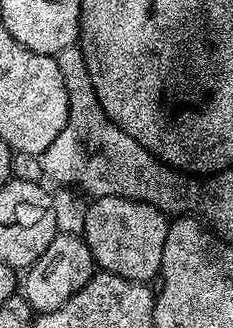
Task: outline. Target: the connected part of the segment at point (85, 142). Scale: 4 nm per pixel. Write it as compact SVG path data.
M81 47L60 50L56 59L68 90L68 120L64 122L64 130L60 130L56 142L52 142L40 158L43 177L47 181L55 180L55 185L81 190L90 198L119 196L139 200L167 214L186 214L194 210L190 208L197 206L201 186L185 184L182 181L185 179L175 169L140 146L136 138L124 134L124 130L104 114L94 87L90 85L90 75L86 73L88 62Z

